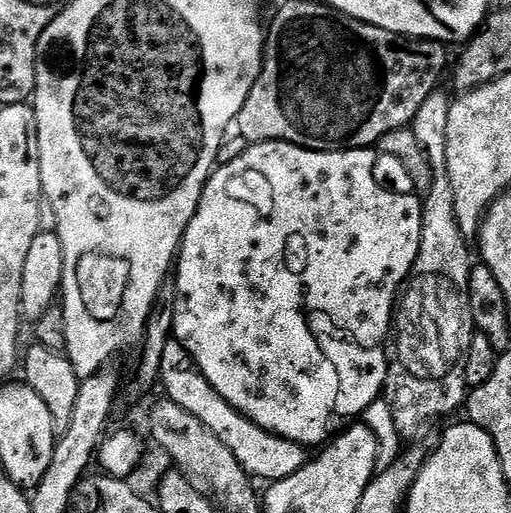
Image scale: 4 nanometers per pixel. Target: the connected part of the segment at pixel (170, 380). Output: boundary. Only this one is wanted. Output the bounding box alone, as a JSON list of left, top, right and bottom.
[159,341,308,481]

